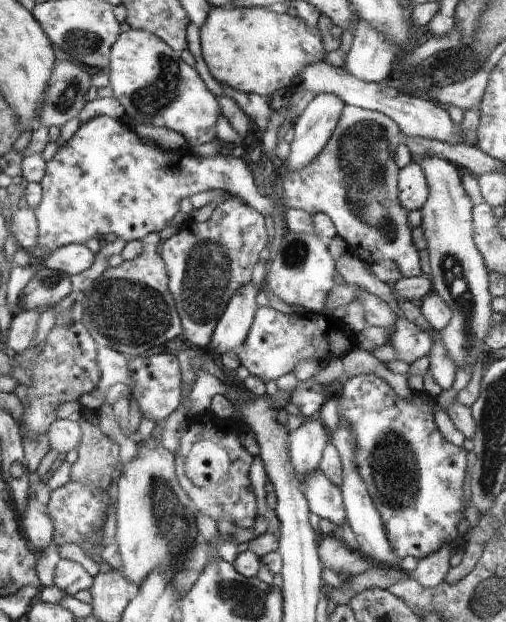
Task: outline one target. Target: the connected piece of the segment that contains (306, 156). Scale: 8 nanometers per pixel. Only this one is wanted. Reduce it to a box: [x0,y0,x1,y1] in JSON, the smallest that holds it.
[284,93,346,171]

